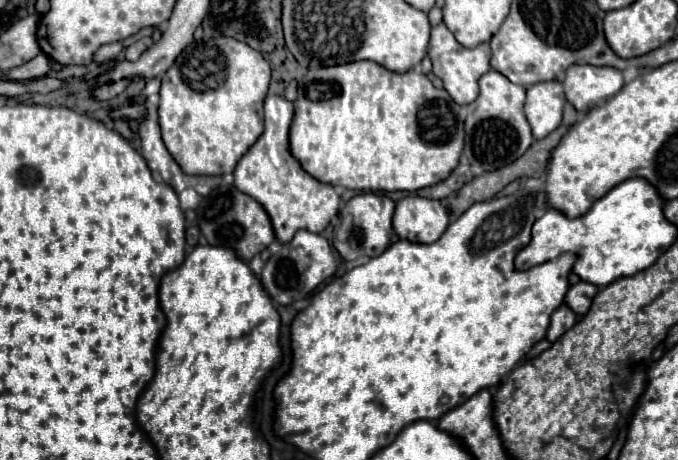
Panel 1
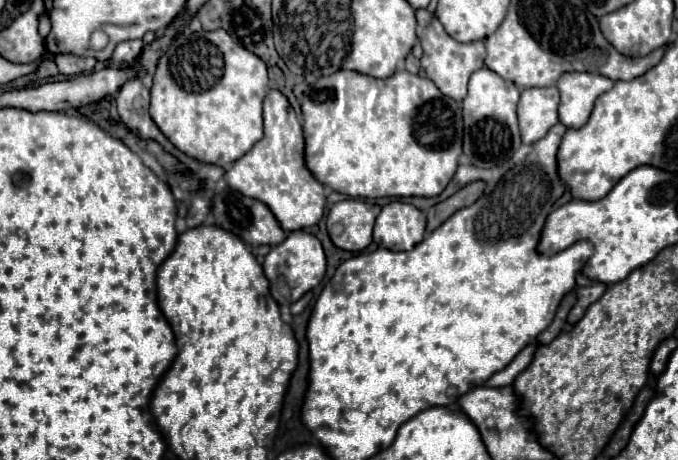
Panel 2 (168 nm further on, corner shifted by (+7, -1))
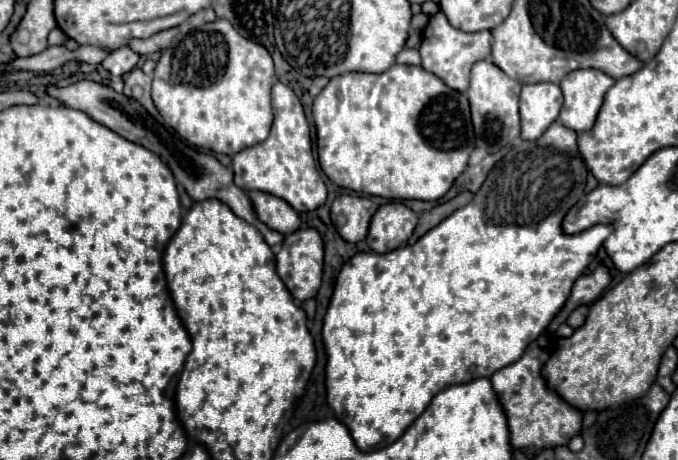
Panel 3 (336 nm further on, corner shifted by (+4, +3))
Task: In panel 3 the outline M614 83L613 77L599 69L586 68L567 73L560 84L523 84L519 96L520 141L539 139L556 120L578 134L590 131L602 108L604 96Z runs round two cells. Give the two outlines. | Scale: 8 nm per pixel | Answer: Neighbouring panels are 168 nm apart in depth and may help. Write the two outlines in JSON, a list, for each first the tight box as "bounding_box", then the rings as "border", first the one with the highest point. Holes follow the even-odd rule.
[{"bounding_box":[557,69,614,134],"border":[[[577,69],[567,73],[559,84],[563,104],[557,121],[578,134],[590,131],[602,108],[604,96],[614,83],[613,77],[599,69]]]},{"bounding_box":[519,84,562,141],"border":[[[523,84],[519,96],[520,141],[539,139],[558,120],[562,104],[559,84]]]}]

